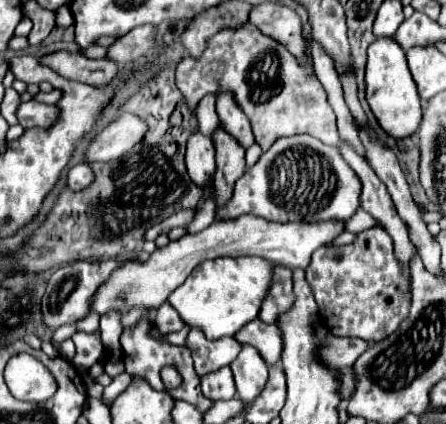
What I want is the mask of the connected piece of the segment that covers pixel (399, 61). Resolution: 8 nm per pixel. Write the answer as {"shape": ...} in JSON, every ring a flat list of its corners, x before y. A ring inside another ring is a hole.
{"shape":[[380,37,368,47,366,63,366,101,376,115,380,127,392,137,408,137,416,131,422,111,416,83,408,71,406,53,392,37]]}

